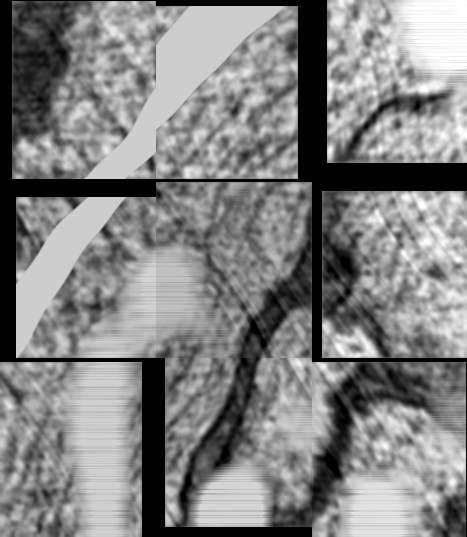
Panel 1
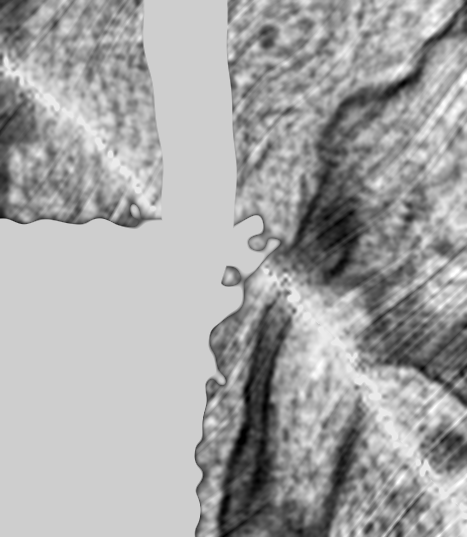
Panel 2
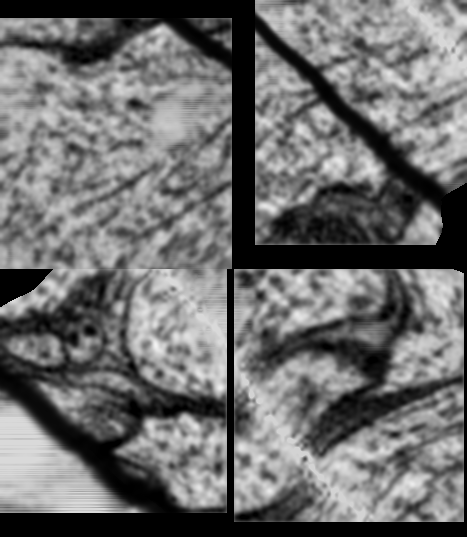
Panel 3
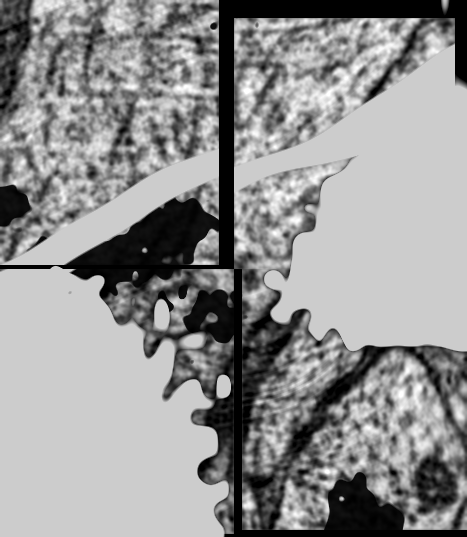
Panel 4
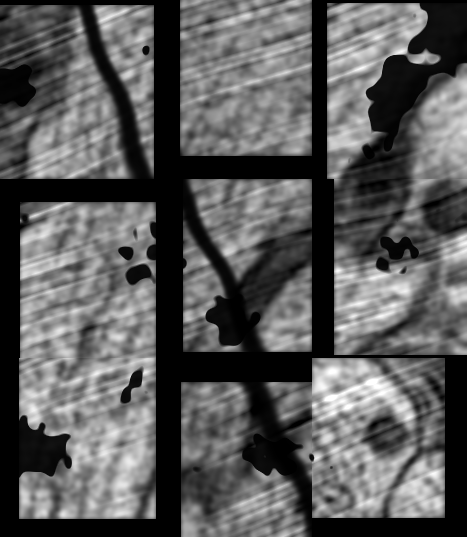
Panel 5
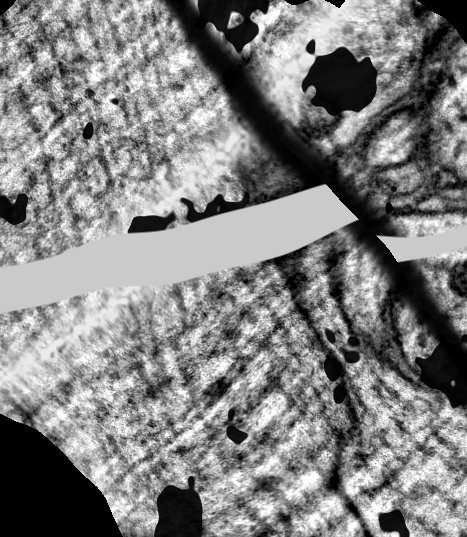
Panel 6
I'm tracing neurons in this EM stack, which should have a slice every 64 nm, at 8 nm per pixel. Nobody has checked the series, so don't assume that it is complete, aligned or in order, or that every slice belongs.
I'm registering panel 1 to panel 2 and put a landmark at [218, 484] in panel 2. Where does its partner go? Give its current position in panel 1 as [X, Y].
[186, 462]

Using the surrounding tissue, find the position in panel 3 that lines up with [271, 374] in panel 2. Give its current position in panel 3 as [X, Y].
[299, 485]

